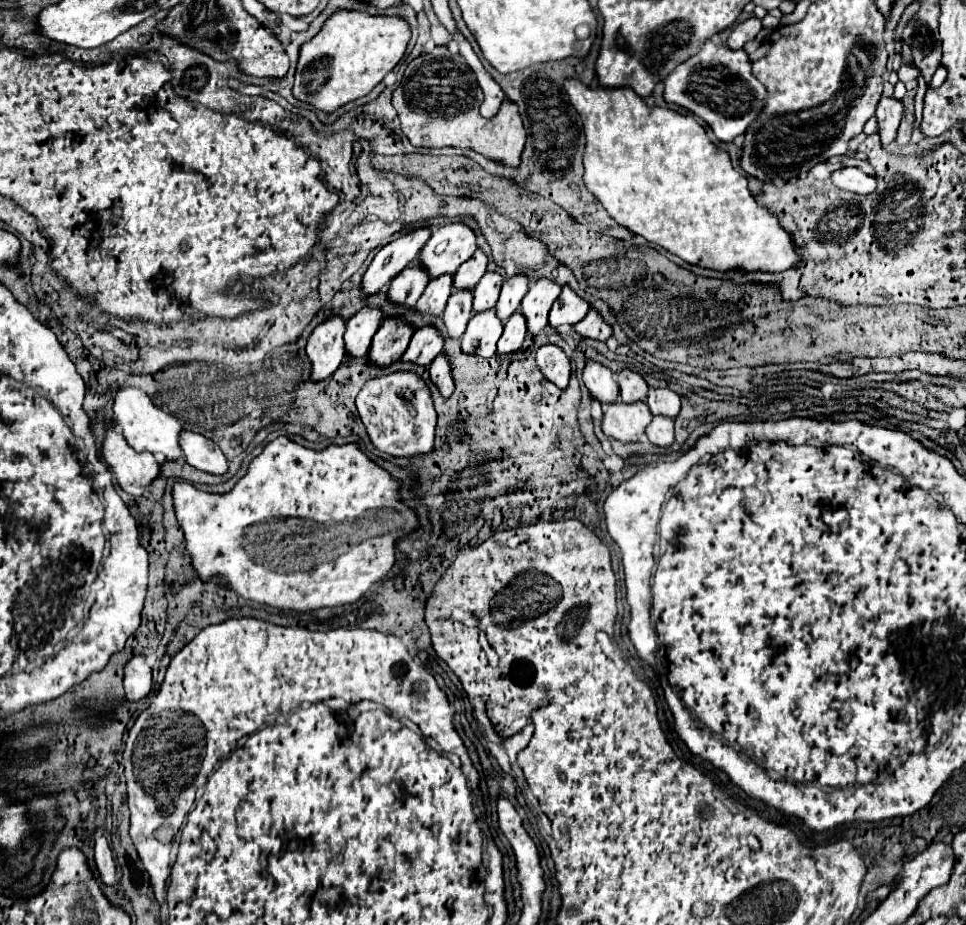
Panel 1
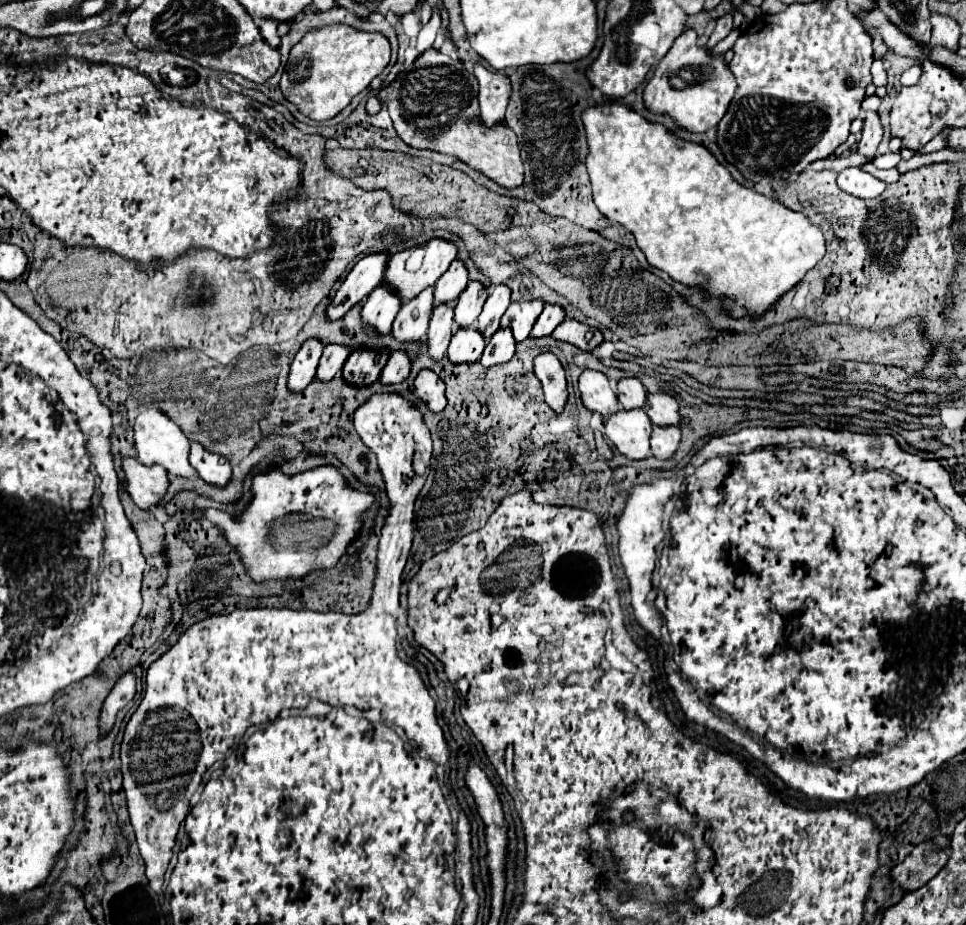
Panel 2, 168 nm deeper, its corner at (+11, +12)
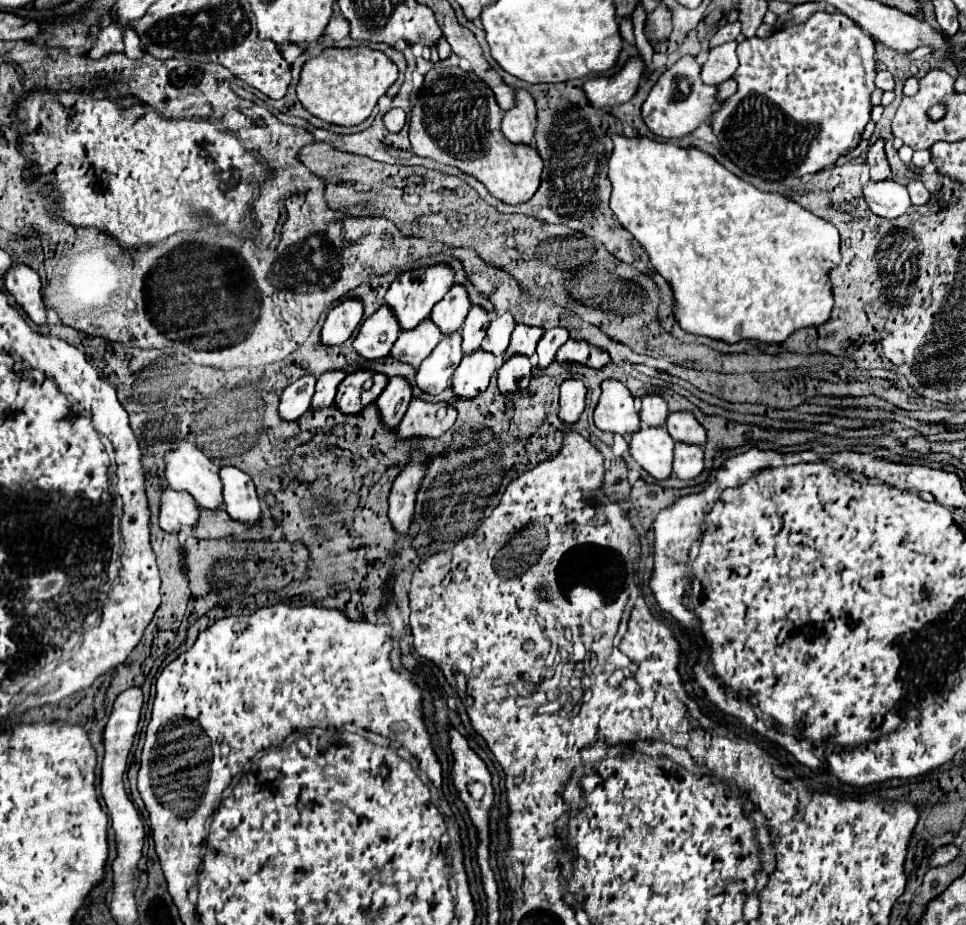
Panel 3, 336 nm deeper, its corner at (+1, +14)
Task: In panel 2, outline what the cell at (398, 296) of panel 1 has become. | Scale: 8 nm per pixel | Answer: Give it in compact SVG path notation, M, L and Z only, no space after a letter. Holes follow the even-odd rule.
M378 285L366 299L362 307L362 321L376 327L380 333L390 333L392 321L402 305L400 295L396 295L388 285Z

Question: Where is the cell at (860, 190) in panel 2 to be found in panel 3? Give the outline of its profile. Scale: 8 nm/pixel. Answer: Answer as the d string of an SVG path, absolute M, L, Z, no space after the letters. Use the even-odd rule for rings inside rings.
M870 181L864 187L864 197L870 211L884 219L898 219L912 205L908 191L896 181Z

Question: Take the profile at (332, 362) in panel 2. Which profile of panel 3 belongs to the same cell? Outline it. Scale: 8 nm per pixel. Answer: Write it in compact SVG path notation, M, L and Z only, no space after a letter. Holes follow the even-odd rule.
M324 373L324 375L320 375L318 381L316 381L316 393L312 397L310 411L320 411L320 409L334 405L334 395L336 395L336 389L338 389L342 379L344 379L344 373Z

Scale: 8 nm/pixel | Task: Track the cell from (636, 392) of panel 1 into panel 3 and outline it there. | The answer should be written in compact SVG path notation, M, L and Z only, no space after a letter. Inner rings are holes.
M646 395L642 397L640 419L648 427L664 427L668 419L668 405L660 395Z

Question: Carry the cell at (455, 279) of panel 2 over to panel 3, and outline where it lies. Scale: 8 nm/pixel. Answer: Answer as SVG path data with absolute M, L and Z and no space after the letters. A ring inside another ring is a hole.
M454 285L446 297L442 297L430 311L430 321L440 329L442 335L456 333L470 311L470 301L462 285Z

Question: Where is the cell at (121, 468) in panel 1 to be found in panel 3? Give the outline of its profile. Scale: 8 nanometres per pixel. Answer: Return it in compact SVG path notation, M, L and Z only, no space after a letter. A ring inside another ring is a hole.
M166 489L162 493L160 507L160 527L166 533L180 533L182 527L196 527L200 519L196 501L188 497L188 493L176 493L174 489Z

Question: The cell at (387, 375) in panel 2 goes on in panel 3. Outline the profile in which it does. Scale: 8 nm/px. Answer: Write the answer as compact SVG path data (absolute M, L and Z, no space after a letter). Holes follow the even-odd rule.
M394 377L390 379L388 387L382 391L382 395L376 399L376 409L380 415L380 421L386 429L396 429L408 409L408 403L412 399L412 389L406 379Z

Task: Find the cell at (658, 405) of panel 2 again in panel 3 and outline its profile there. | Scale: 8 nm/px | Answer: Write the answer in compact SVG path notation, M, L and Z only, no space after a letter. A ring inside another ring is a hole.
M688 411L670 413L668 421L666 421L666 429L668 429L670 437L678 443L688 443L688 445L698 445L698 447L706 445L704 427Z

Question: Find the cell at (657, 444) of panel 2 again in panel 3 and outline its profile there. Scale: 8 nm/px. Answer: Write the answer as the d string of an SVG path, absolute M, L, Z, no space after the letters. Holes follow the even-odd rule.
M698 445L674 447L674 475L682 481L696 479L704 471L704 451Z

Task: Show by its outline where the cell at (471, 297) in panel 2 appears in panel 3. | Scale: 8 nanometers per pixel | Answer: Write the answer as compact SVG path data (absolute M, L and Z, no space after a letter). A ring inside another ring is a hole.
M474 305L462 325L462 353L470 355L480 349L480 343L488 329L488 315L482 307Z

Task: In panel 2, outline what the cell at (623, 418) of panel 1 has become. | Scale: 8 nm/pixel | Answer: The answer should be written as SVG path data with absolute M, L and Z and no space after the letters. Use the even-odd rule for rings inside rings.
M642 407L620 409L614 415L608 415L606 423L604 423L606 437L628 459L648 457L650 427L652 427L652 423Z

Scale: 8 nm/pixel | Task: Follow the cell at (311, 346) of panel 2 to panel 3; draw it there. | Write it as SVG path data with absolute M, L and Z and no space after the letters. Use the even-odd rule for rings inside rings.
M300 377L290 387L284 389L284 393L280 397L280 405L278 405L280 419L296 421L308 411L314 383L316 383L314 377Z

